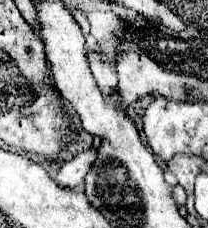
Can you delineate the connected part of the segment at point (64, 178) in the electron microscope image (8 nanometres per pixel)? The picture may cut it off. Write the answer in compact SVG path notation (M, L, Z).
M83 151L79 153L75 159L63 163L63 167L59 169L57 177L55 177L55 183L61 185L61 187L75 187L79 183L83 183L83 177L87 175L89 167L93 165L95 161L95 151Z

